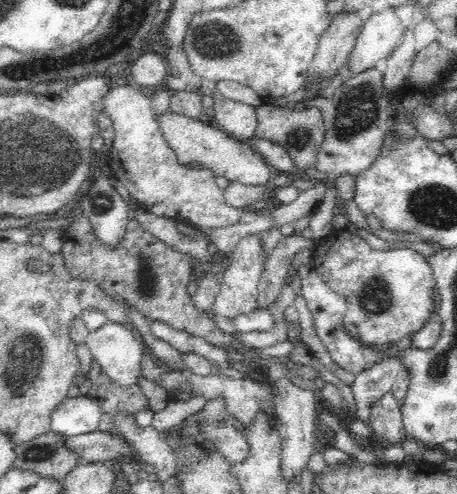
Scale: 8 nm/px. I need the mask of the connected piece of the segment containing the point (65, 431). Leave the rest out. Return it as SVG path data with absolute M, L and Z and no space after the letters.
M66 397L51 417L51 432L72 437L96 432L101 422L101 410L92 397Z

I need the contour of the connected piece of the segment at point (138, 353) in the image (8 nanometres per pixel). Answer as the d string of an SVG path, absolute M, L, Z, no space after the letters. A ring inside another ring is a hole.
M108 322L104 327L91 331L85 345L90 349L92 359L100 364L102 374L106 374L114 384L128 388L140 380L142 354L145 353L145 347L135 331L131 331L126 326Z

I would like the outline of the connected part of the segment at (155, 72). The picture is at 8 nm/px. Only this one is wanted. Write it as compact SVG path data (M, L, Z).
M148 52L132 62L132 76L135 86L146 91L163 85L168 74L169 62L158 53Z

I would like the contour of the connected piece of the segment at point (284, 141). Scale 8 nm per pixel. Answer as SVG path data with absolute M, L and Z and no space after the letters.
M262 104L255 107L258 121L256 138L265 138L284 147L288 156L294 161L299 177L305 177L306 168L316 168L316 154L322 146L325 136L325 124L323 114L319 108L281 108L273 105Z

